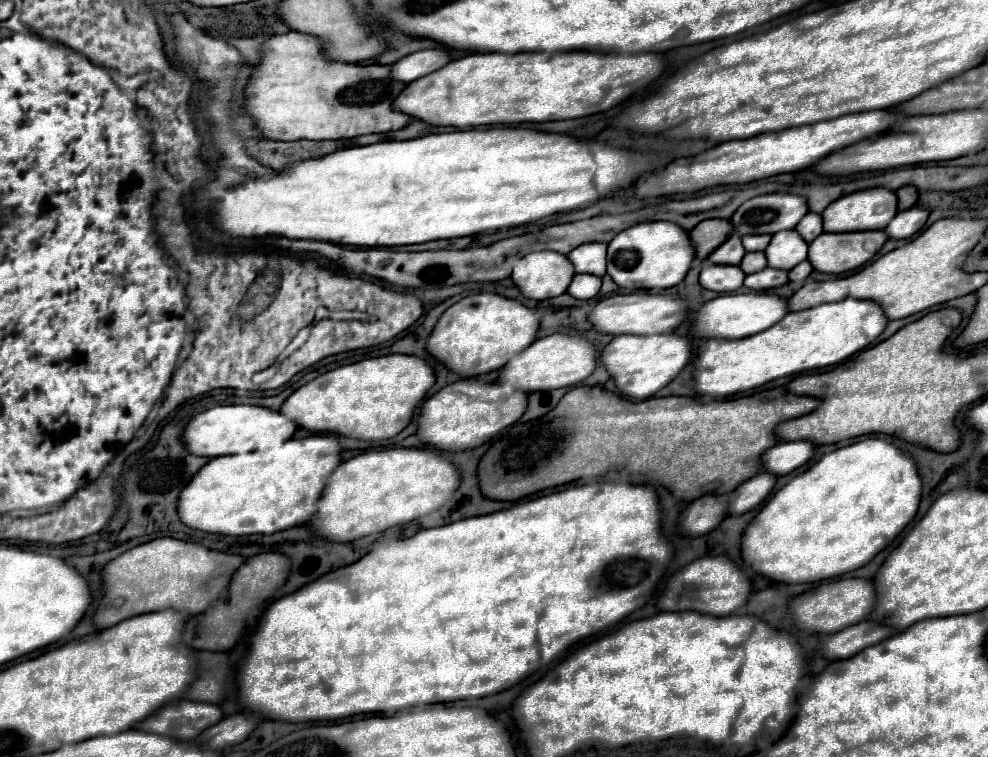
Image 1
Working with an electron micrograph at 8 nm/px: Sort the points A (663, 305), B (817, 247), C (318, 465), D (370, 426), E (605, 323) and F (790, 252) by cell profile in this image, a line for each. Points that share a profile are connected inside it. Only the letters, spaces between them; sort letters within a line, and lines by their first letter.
A E
B
C
D
F

